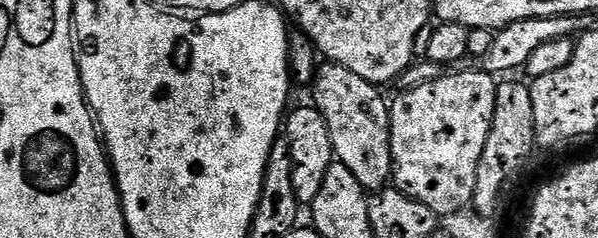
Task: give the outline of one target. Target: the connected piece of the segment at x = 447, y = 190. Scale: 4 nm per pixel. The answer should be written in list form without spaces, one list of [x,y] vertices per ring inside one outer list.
[[[453,70],[450,71],[453,72],[450,76],[441,74],[438,75],[436,80],[427,80],[424,84],[416,84],[413,88],[404,89],[400,93],[402,96],[397,101],[392,101],[389,110],[389,133],[391,134],[391,154],[393,155],[392,187],[396,188],[398,192],[415,198],[415,202],[423,202],[423,206],[427,206],[427,210],[431,210],[439,218],[453,215],[456,211],[463,211],[472,205],[473,195],[475,194],[477,163],[483,154],[483,146],[487,146],[487,134],[491,130],[491,118],[495,114],[495,90],[497,89],[498,81],[484,70],[476,70],[477,72],[457,71],[461,70]]]

